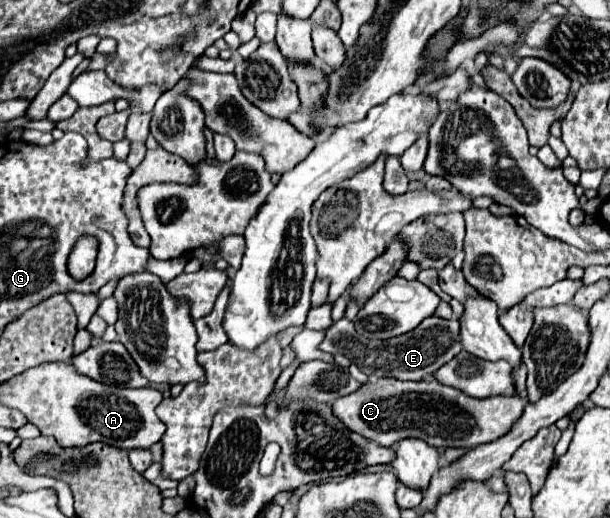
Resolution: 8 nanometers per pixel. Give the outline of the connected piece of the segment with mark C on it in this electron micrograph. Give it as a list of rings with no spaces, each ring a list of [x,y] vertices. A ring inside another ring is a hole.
[[[379,379],[375,383],[361,385],[355,393],[339,397],[335,401],[335,415],[355,433],[377,441],[383,447],[393,447],[395,443],[415,437],[423,439],[431,447],[477,447],[481,443],[491,443],[503,437],[511,425],[521,417],[529,401],[513,397],[487,397],[473,399],[459,389],[447,387],[437,379],[427,381],[399,381],[399,379]]]

